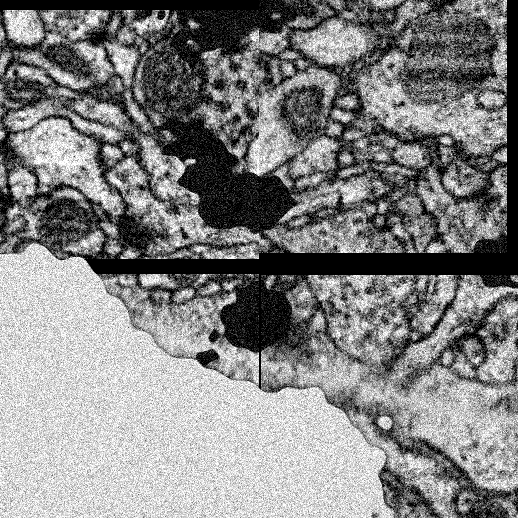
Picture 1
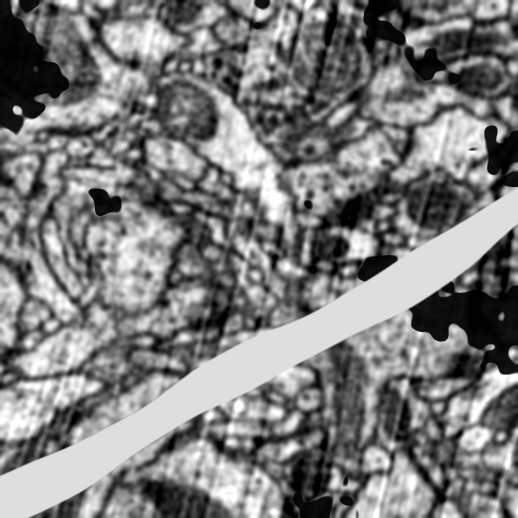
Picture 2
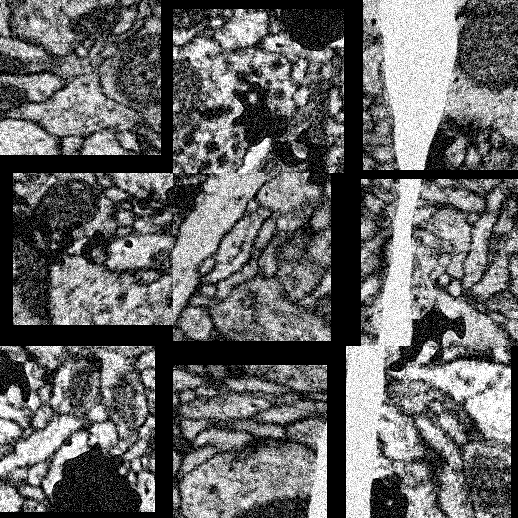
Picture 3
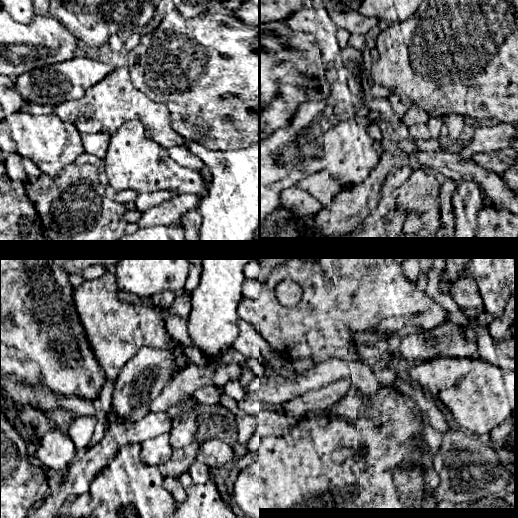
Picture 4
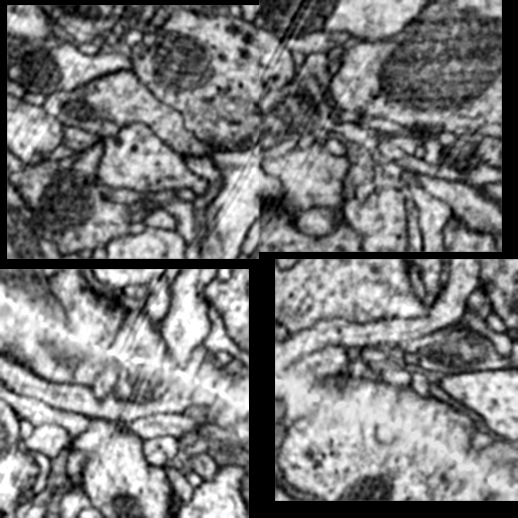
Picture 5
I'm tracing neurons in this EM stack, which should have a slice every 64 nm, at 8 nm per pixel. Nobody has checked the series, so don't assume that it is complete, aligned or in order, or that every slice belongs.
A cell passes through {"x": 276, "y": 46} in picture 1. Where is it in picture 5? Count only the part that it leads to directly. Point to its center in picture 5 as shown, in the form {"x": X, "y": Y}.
{"x": 323, "y": 41}

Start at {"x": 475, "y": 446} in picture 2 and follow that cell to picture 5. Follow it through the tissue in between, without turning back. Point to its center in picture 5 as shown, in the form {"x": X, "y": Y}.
{"x": 50, "y": 440}

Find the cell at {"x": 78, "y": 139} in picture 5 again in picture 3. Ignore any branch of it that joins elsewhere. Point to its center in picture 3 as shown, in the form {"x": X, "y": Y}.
{"x": 70, "y": 147}

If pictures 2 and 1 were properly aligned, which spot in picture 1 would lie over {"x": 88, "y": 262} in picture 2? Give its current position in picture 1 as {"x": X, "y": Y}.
{"x": 407, "y": 299}

